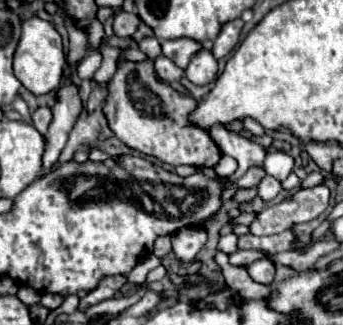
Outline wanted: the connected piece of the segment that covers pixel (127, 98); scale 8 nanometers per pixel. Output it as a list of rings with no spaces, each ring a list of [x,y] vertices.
[[[147,59],[143,63],[125,61],[117,67],[109,83],[109,97],[103,113],[115,137],[143,155],[155,157],[157,161],[171,167],[215,167],[221,159],[221,151],[217,149],[209,133],[187,121],[195,105],[197,101],[193,97],[181,95],[171,85],[159,81],[155,77],[151,59]]]

